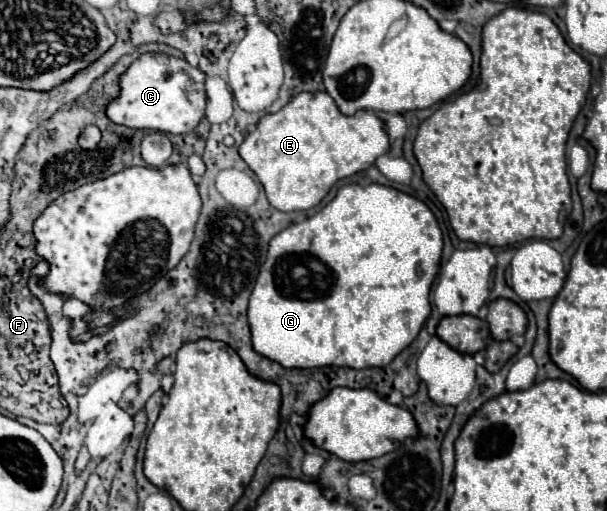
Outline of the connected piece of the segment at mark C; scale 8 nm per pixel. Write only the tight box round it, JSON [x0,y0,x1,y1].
[106,54,206,134]

